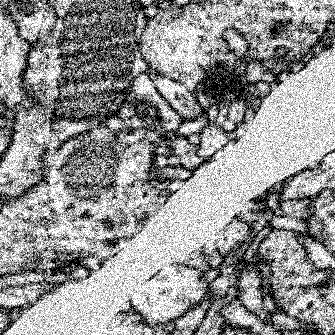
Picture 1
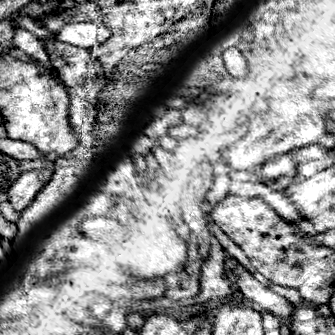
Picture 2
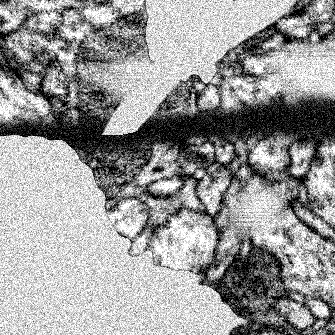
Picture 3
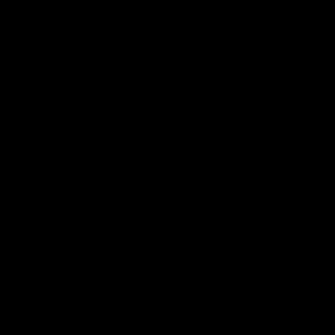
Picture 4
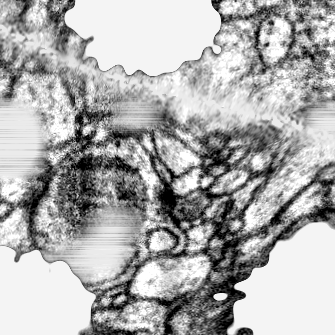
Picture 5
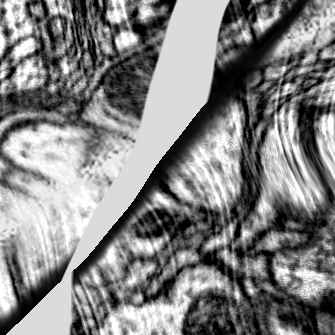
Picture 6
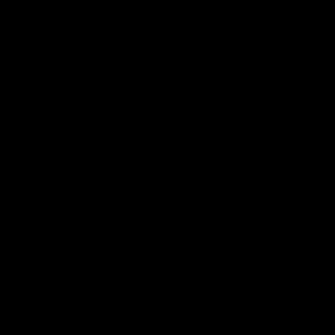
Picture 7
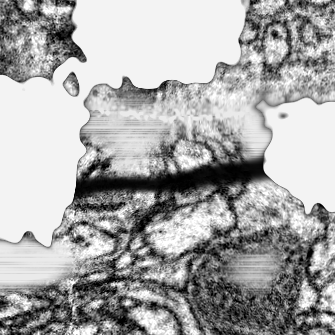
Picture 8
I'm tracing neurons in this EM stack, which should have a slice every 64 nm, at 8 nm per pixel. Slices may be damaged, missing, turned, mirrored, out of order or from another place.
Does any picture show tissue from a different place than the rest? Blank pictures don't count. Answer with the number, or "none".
6

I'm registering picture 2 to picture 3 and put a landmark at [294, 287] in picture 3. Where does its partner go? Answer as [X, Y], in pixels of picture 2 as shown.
[272, 276]

